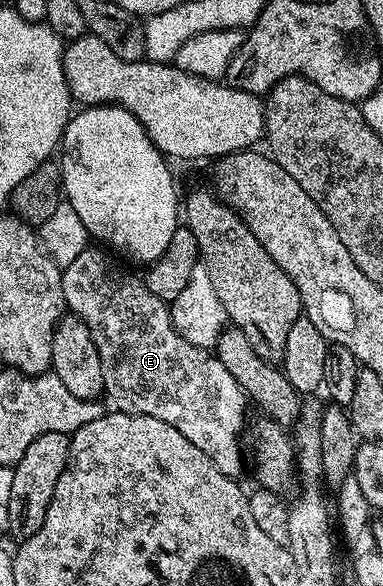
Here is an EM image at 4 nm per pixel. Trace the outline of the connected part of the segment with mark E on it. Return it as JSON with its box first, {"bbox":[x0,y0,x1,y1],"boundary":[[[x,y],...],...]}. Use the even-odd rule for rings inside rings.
{"bbox":[62,247,250,479],"boundary":[[[86,247],[78,255],[78,259],[74,259],[74,263],[66,266],[62,273],[62,291],[64,292],[64,304],[75,316],[81,317],[86,323],[86,327],[90,327],[90,335],[94,339],[94,347],[98,347],[98,359],[102,359],[102,379],[104,380],[104,393],[113,401],[115,408],[122,413],[141,413],[142,415],[150,415],[154,419],[162,419],[162,423],[170,423],[170,427],[174,427],[178,431],[182,431],[182,435],[186,435],[186,439],[190,439],[194,443],[194,447],[198,447],[198,451],[202,451],[212,462],[218,467],[218,471],[222,471],[227,477],[236,479],[241,475],[244,469],[244,457],[240,454],[240,441],[242,445],[242,434],[246,429],[246,420],[244,421],[244,412],[250,409],[250,402],[244,395],[244,388],[234,379],[234,375],[230,375],[230,371],[226,371],[226,367],[222,367],[222,363],[216,358],[215,352],[203,349],[202,347],[194,347],[194,343],[186,343],[186,339],[182,339],[182,335],[176,333],[176,328],[172,322],[172,311],[169,302],[158,299],[158,295],[154,295],[154,291],[150,291],[150,287],[145,285],[139,276],[131,277],[126,270],[120,265],[115,265],[109,254],[103,248]]]}

